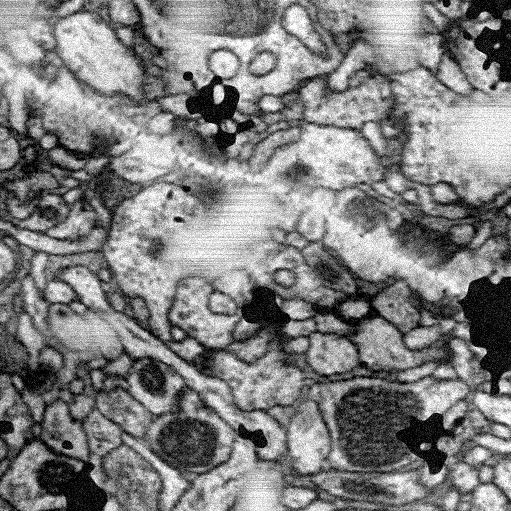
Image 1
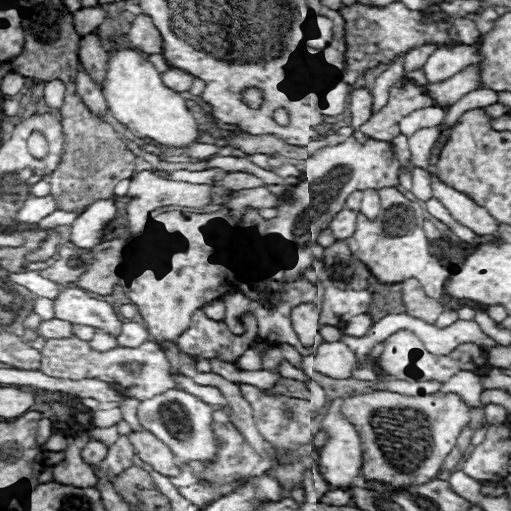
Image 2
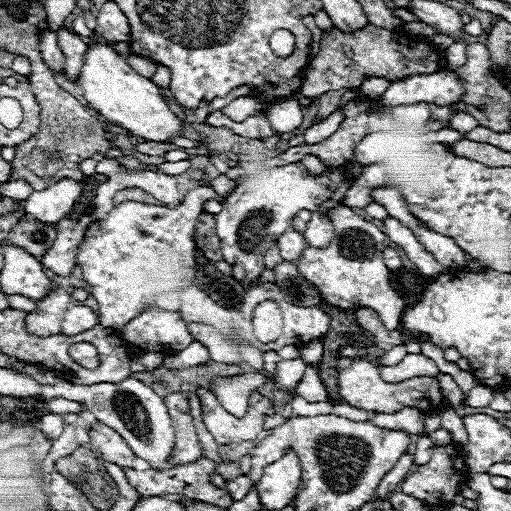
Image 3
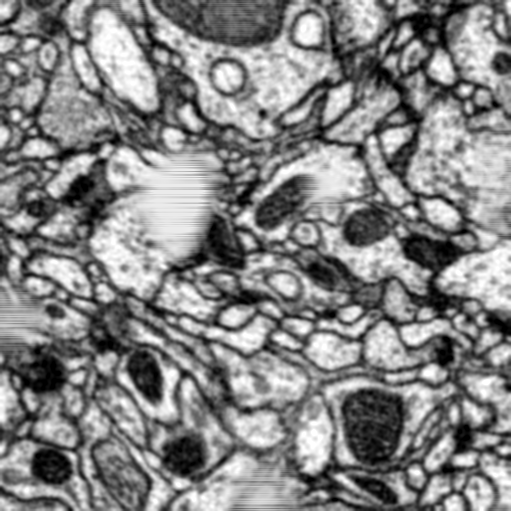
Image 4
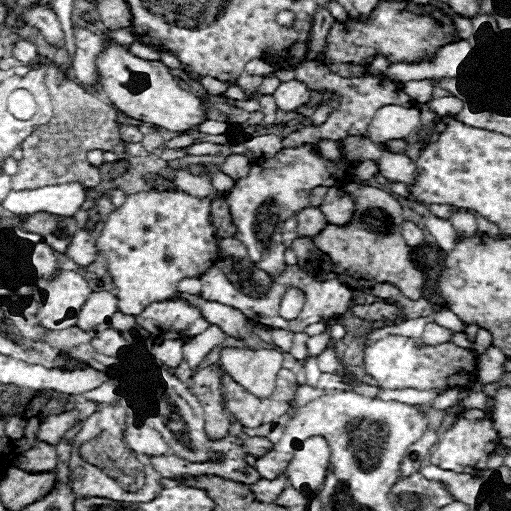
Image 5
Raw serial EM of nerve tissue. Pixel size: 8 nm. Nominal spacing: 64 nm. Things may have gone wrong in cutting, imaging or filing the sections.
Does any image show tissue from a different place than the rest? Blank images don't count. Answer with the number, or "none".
none

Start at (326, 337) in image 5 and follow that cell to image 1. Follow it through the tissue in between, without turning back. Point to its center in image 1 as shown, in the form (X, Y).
(328, 354)

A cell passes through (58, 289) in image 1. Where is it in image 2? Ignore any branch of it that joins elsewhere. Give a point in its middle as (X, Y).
(49, 328)

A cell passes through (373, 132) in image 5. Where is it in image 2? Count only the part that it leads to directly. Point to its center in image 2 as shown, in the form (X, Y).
(428, 118)

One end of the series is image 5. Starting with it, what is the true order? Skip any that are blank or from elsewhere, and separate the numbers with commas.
5, 3, 2, 4, 1

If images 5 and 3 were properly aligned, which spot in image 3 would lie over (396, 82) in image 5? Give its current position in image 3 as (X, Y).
(387, 110)

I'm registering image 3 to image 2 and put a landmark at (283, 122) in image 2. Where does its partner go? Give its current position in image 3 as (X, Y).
(239, 115)

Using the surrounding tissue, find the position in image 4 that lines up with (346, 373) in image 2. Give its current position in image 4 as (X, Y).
(332, 363)

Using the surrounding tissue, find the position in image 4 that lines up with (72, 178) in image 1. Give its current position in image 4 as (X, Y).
(56, 168)

